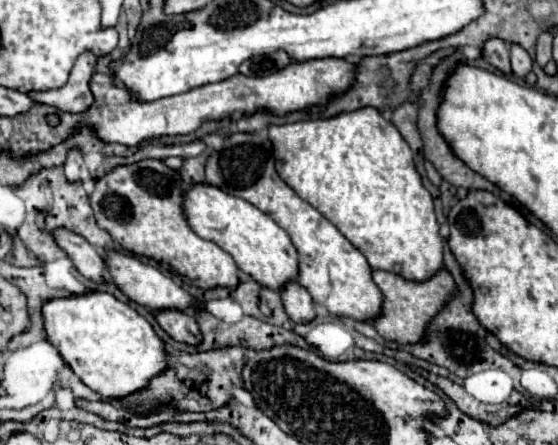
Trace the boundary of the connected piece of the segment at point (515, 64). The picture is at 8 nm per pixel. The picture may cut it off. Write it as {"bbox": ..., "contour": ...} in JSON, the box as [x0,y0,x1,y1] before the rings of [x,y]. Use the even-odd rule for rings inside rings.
{"bbox":[509,44,531,78],"contour":[[[509,44],[509,50],[511,50],[511,70],[513,70],[513,76],[517,78],[525,78],[527,72],[531,70],[531,56],[519,46],[519,44]]]}

